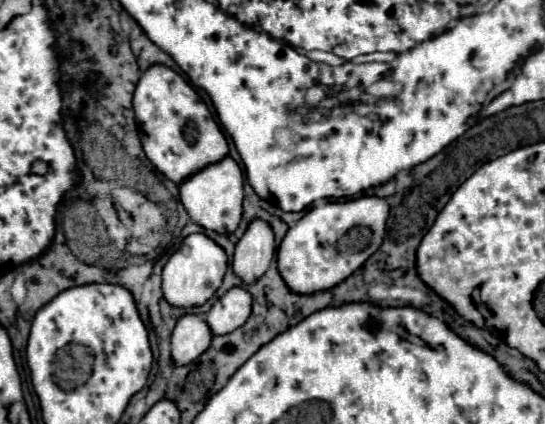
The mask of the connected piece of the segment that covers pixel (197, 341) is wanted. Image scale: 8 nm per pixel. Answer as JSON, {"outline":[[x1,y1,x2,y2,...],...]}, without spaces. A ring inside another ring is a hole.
{"outline":[[184,315,178,319,170,347,172,347,172,361,176,367,184,367,198,359,212,341,212,331,204,319,198,315]]}

